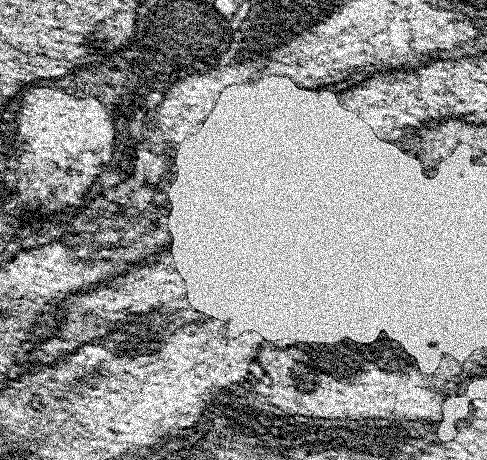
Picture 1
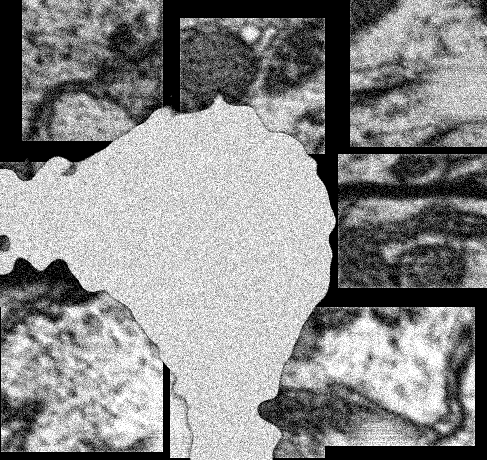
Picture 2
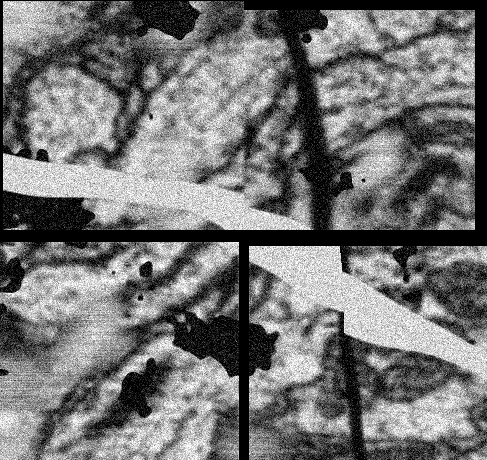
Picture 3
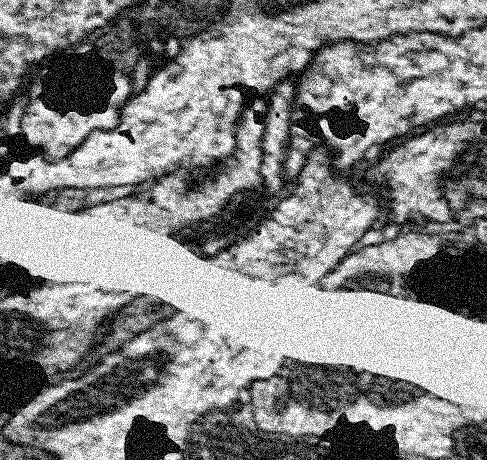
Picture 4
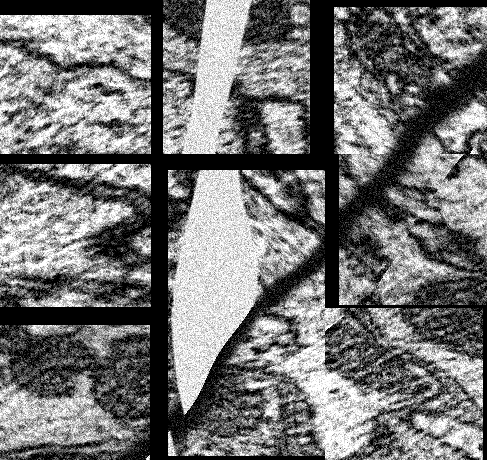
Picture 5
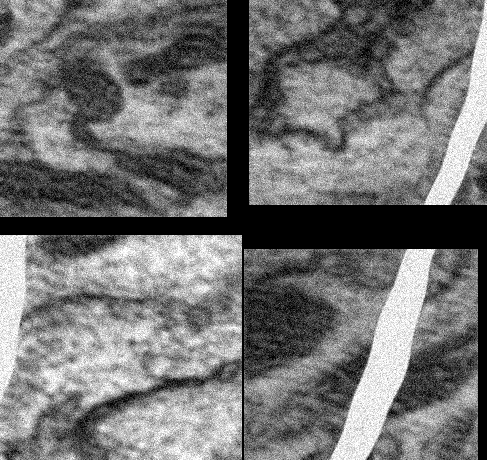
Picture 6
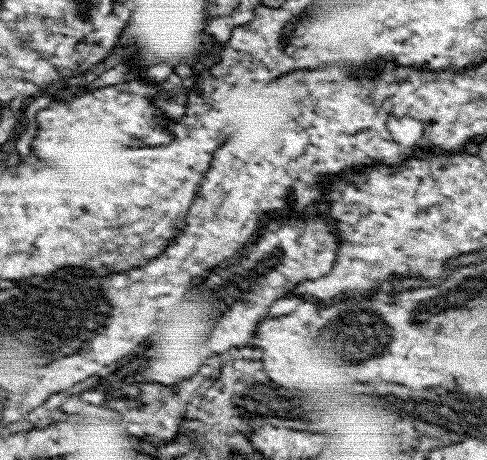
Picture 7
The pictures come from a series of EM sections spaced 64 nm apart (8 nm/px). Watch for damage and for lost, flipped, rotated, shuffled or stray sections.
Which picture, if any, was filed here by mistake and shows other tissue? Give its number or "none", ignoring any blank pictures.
none

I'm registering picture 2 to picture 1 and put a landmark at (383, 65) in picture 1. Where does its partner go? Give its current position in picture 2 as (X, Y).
(413, 76)

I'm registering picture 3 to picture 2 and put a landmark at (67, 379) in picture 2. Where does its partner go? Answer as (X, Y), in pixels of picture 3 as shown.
(99, 458)

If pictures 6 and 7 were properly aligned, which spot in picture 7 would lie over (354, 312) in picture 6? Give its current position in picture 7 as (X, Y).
(126, 301)

